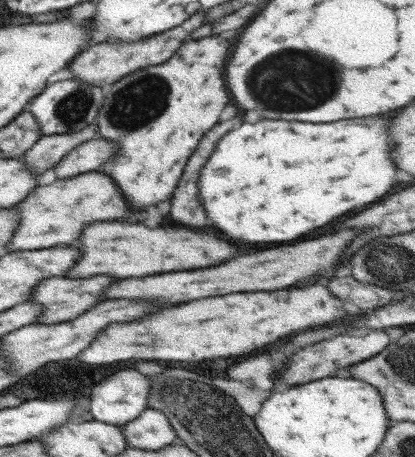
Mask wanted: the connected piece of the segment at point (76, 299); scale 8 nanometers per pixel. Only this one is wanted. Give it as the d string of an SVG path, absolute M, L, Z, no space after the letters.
M95 276L83 280L51 278L41 280L31 291L29 301L43 306L43 313L35 319L37 324L57 324L73 320L83 314L89 306L99 302L99 292L111 284L109 276Z

